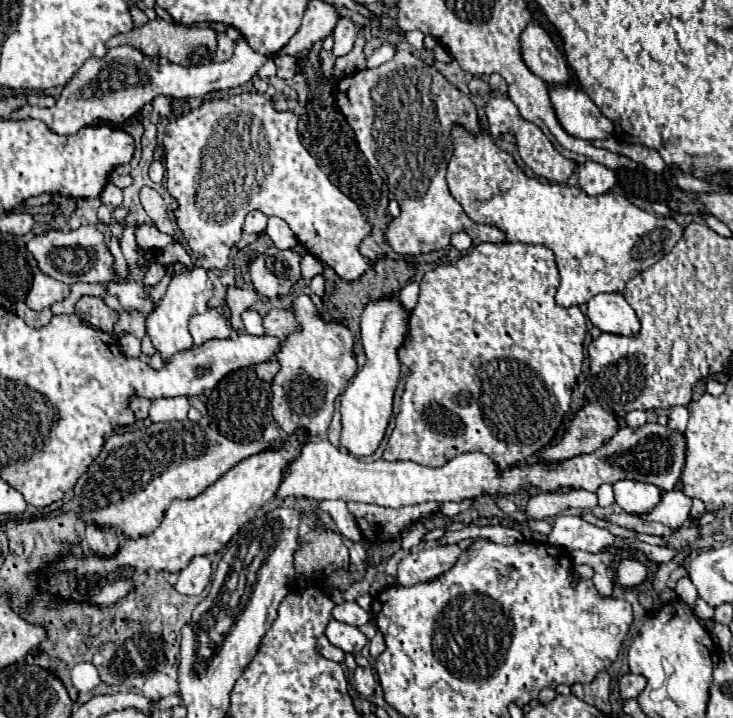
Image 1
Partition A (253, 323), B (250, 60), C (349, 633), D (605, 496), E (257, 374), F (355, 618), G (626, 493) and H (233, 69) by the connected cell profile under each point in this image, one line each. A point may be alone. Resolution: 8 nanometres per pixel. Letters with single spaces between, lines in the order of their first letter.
A
B H
C
D
E
F
G

